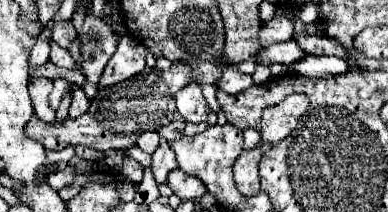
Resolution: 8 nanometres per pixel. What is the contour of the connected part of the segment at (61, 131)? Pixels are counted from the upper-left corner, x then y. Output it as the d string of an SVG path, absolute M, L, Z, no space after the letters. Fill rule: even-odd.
M175 63L175 67L167 73L161 73L157 67L145 67L143 73L127 81L121 81L107 89L99 89L97 95L91 99L89 111L77 119L67 119L63 125L49 125L33 115L33 119L25 127L25 135L43 143L45 149L53 151L61 151L67 145L85 145L99 151L129 149L135 145L139 133L157 131L159 125L171 123L171 97L175 95L175 91L195 81L193 77L189 77L191 67L197 67L201 73L197 83L215 83L215 79L219 79L219 67L215 67L213 63Z

